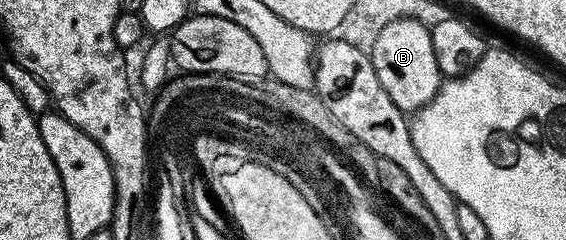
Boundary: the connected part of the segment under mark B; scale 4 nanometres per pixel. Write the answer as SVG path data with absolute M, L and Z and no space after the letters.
M397 17L379 31L372 60L379 82L395 107L406 115L416 114L417 110L422 109L443 84L439 63L435 63L431 29L413 17Z

